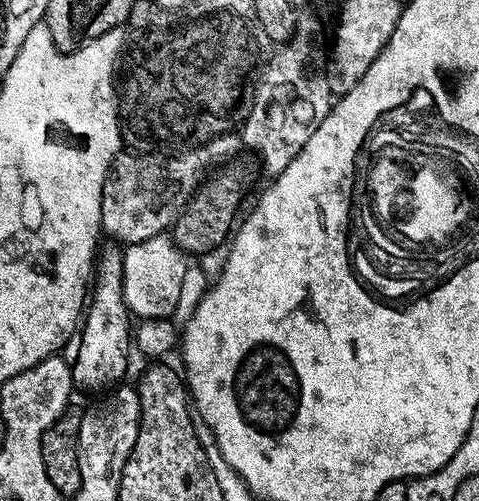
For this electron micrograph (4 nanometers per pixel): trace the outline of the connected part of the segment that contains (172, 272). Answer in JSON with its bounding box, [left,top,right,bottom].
[123,234,210,321]

